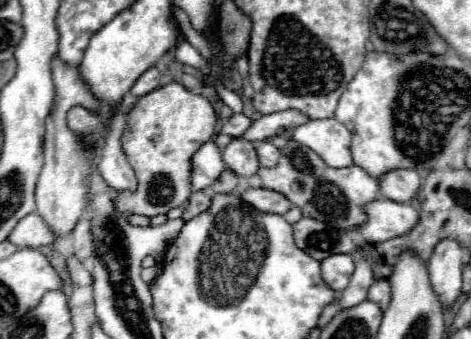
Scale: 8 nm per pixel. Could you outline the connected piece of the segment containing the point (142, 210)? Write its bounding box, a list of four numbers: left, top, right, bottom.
[115,82,217,216]

